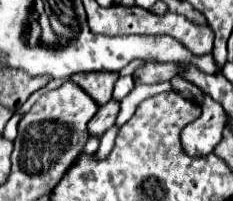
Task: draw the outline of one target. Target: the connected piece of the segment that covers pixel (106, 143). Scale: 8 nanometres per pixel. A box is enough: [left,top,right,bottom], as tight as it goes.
[95,124,119,159]

